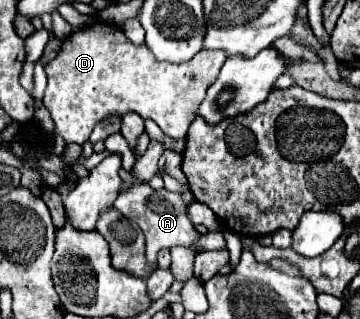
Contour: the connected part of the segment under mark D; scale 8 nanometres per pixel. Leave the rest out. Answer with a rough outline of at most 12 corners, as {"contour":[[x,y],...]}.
{"contour":[[92,23],[46,63],[54,135],[128,111],[186,139],[226,57],[158,61]]}

